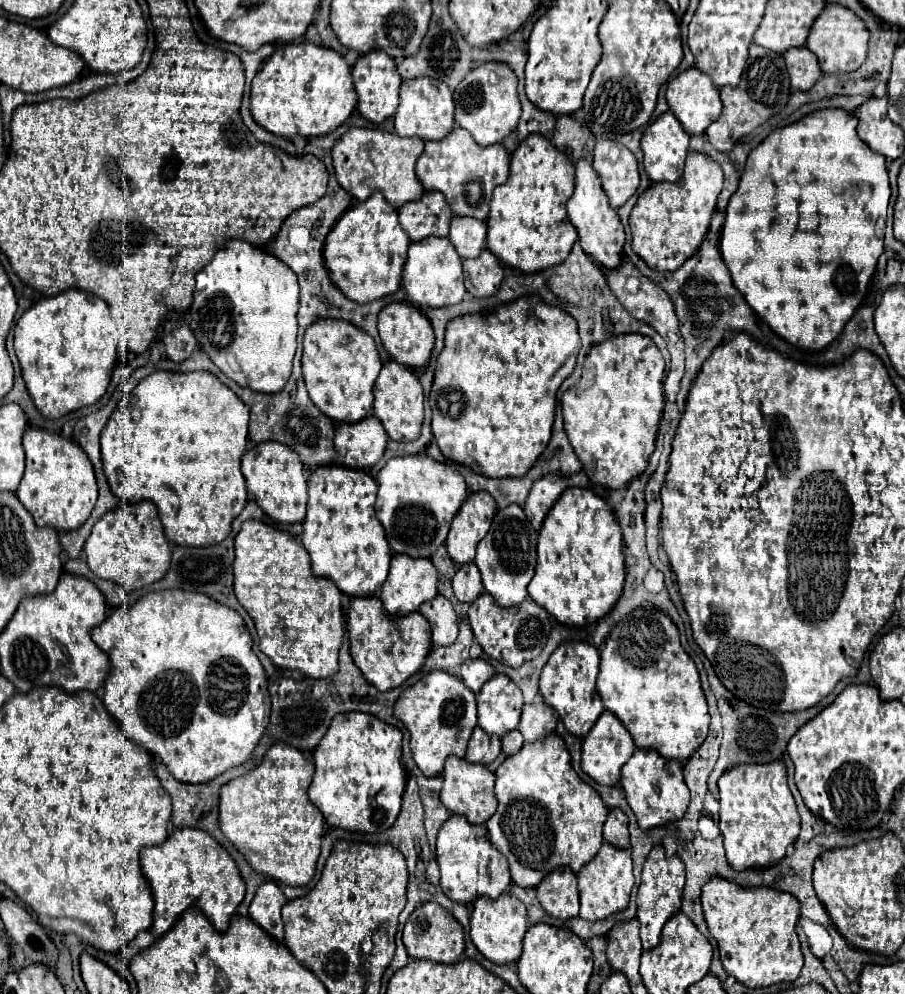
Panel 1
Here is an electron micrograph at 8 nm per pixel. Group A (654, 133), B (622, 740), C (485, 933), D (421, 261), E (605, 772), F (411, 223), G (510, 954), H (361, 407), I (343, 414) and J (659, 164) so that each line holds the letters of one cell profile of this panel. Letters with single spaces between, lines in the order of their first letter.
A J
B E
C G
D
F
H I

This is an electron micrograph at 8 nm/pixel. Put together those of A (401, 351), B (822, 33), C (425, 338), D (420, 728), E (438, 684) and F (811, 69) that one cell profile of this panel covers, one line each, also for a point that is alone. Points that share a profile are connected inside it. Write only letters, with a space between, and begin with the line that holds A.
A C
B
D E
F

